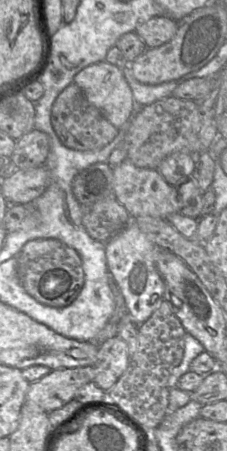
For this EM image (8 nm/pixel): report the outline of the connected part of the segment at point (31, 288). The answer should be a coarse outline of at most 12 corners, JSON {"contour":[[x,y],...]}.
{"contour":[[57,239],[21,249],[18,277],[51,307],[71,304],[85,274],[78,252]]}

